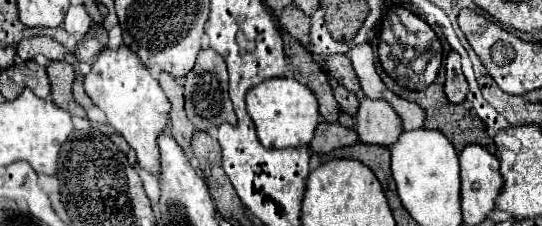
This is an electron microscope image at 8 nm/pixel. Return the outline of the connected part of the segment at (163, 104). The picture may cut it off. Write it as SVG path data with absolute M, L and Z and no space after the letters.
M121 45L119 49L105 47L91 63L91 71L85 75L85 91L91 101L107 115L107 123L125 137L125 141L135 149L141 167L147 171L159 173L159 149L157 149L157 133L169 129L169 101L157 83L157 79L149 73L149 69L139 61L137 53Z

